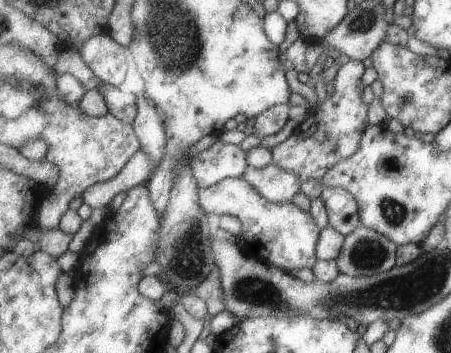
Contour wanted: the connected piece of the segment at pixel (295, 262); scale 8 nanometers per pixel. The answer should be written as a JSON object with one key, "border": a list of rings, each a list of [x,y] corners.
{"border":[[[243,177],[225,178],[212,186],[200,188],[200,204],[214,218],[232,215],[242,221],[244,235],[239,241],[246,254],[265,260],[287,273],[292,269],[307,268],[312,271],[316,268],[316,250],[322,230],[310,209],[305,211],[292,201],[273,203],[268,198],[265,199]]]}

